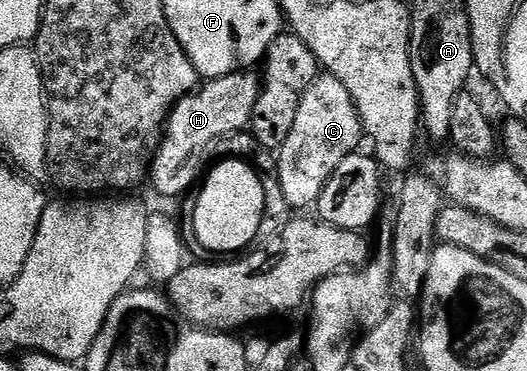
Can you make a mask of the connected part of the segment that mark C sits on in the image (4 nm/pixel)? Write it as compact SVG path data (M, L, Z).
M321 74L296 105L287 131L285 141L280 141L281 153L277 156L281 196L293 208L312 209L323 186L327 186L331 174L335 174L335 166L360 149L357 147L363 141L361 114L347 86L339 78Z

